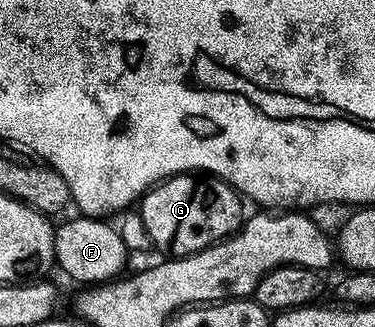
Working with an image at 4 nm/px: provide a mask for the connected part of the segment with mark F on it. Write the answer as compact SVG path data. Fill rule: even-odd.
M83 214L77 220L68 220L55 229L54 261L55 267L61 268L80 286L92 286L97 282L111 282L125 271L124 263L130 259L130 253L122 238L118 238L118 230L107 219L93 218Z

